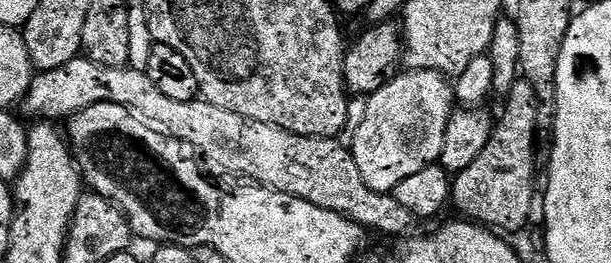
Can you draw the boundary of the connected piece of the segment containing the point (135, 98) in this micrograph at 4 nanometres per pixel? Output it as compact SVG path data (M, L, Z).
M79 57L68 61L68 65L60 65L60 69L38 71L21 101L20 111L30 121L66 121L70 116L101 103L128 109L128 113L146 128L170 139L178 139L191 152L199 151L194 153L230 175L243 175L251 184L312 201L312 205L340 213L364 229L370 230L371 227L382 235L406 237L413 232L410 230L414 226L419 226L420 220L408 213L394 194L368 189L368 185L364 185L364 177L360 177L360 169L356 169L354 152L347 144L345 147L341 143L341 138L288 133L276 125L264 125L264 121L240 117L240 113L232 113L232 109L220 109L220 105L207 103L201 97L192 101L172 101L172 97L160 93L160 89L152 85L146 72L136 71L129 65L105 67Z

